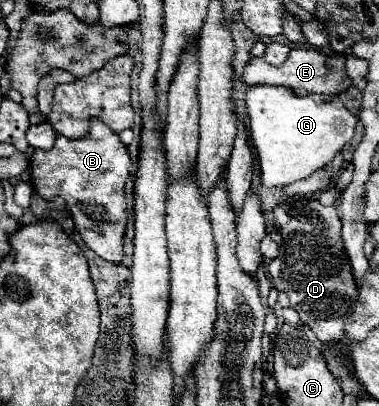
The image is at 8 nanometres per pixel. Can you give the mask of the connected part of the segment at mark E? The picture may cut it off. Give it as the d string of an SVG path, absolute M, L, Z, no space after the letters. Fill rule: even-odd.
M295 47L291 49L289 57L281 65L267 65L261 57L251 57L245 65L241 75L245 85L269 85L269 87L285 87L291 89L295 95L309 95L309 93L323 93L323 95L337 95L345 91L351 81L345 73L345 57L343 55L325 55L313 47Z

